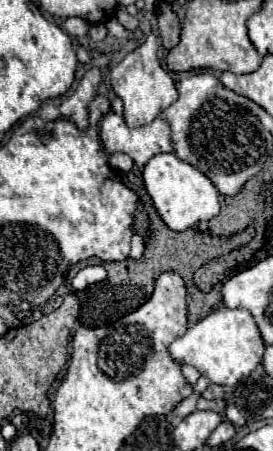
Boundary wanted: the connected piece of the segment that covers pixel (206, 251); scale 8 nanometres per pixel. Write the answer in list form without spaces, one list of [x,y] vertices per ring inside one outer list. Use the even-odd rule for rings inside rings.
[[[133,168],[131,172],[127,172],[123,176],[125,184],[129,184],[137,194],[139,198],[143,200],[145,204],[145,210],[149,212],[149,220],[151,220],[151,230],[153,230],[153,236],[147,240],[145,244],[145,254],[141,260],[133,260],[133,258],[127,258],[123,262],[105,262],[103,266],[107,268],[109,272],[109,280],[105,282],[99,282],[99,284],[93,284],[89,288],[85,288],[83,292],[77,294],[79,302],[81,302],[81,316],[79,316],[79,328],[81,326],[87,326],[87,328],[101,328],[101,326],[113,326],[117,320],[125,318],[127,314],[135,312],[139,306],[143,306],[143,302],[147,302],[153,294],[153,284],[155,284],[155,278],[165,272],[165,270],[173,270],[177,274],[183,276],[185,284],[187,284],[187,310],[189,310],[189,322],[195,324],[199,322],[201,318],[205,318],[211,310],[215,310],[219,306],[219,302],[223,300],[221,294],[207,294],[207,292],[201,292],[195,282],[193,282],[193,274],[197,268],[201,268],[203,264],[211,262],[213,258],[217,256],[223,256],[239,246],[243,246],[245,242],[249,242],[253,236],[255,236],[255,230],[245,230],[241,234],[235,234],[231,238],[219,238],[217,244],[213,244],[213,238],[209,234],[203,236],[203,232],[197,232],[195,228],[189,228],[189,230],[183,230],[183,232],[171,232],[167,228],[167,224],[161,220],[161,216],[157,214],[153,202],[151,202],[151,196],[147,194],[145,186],[143,186],[143,178],[139,174],[137,168]],[[251,232],[251,236],[249,236]],[[119,286],[127,286],[127,288],[119,288]]]

